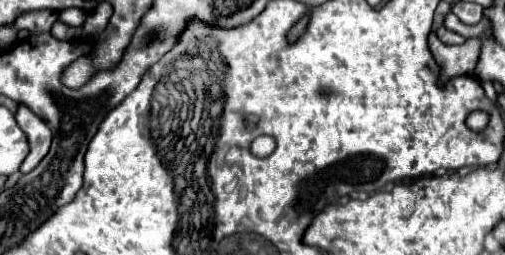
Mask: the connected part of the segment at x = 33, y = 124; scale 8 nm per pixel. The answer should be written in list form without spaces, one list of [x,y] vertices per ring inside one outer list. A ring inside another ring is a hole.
[[[24,105],[18,107],[16,121],[24,129],[24,133],[26,133],[28,141],[30,141],[30,155],[24,159],[20,171],[30,173],[46,157],[46,153],[48,153],[48,149],[52,145],[52,131],[40,117],[36,117]]]

